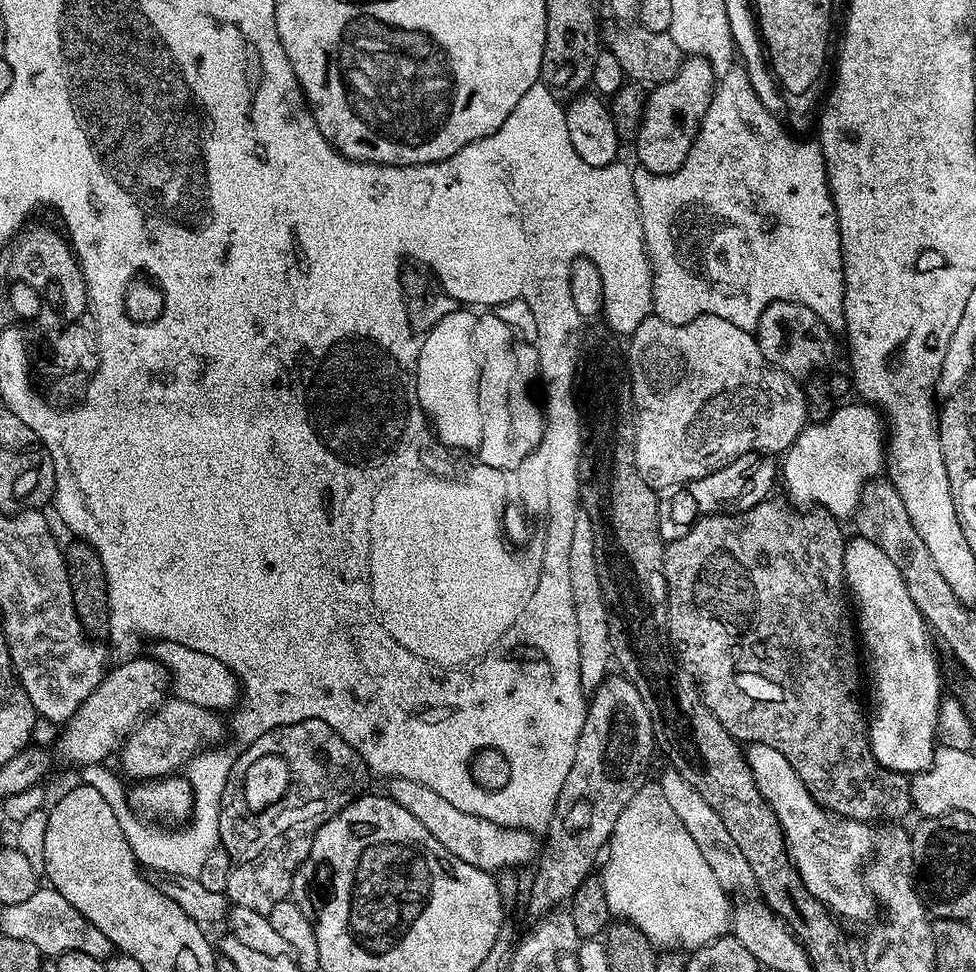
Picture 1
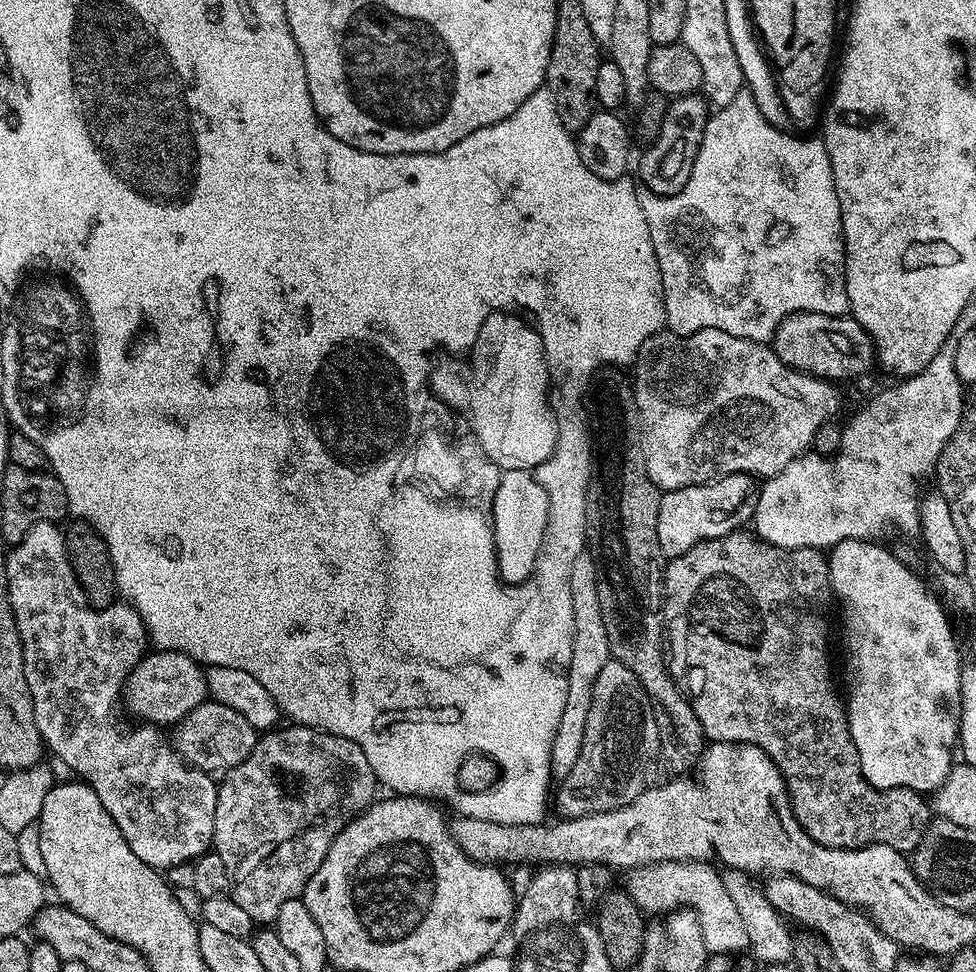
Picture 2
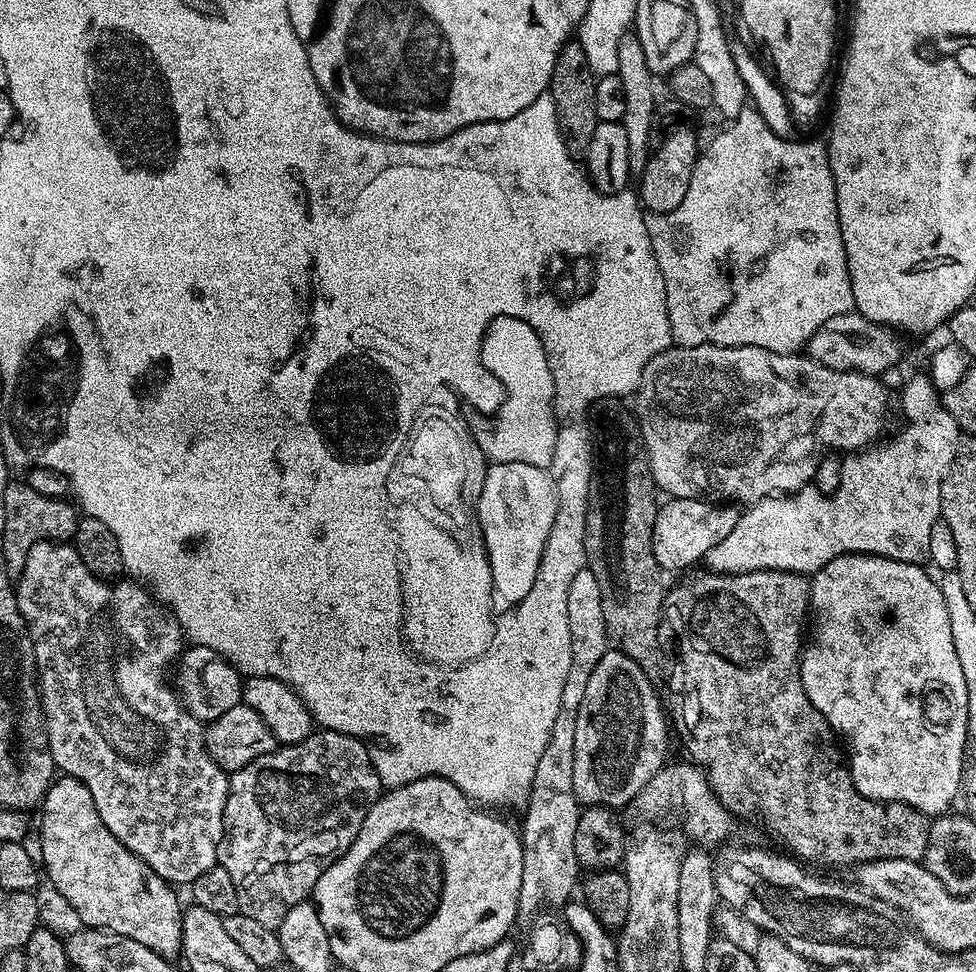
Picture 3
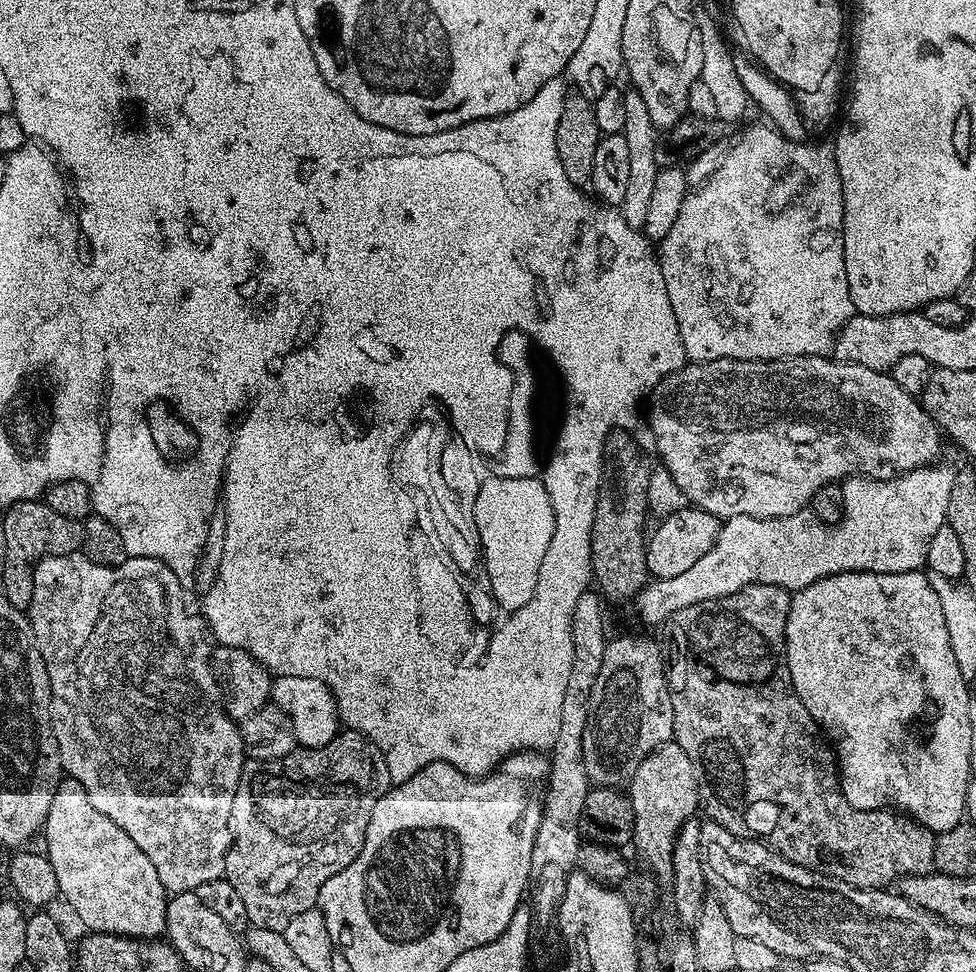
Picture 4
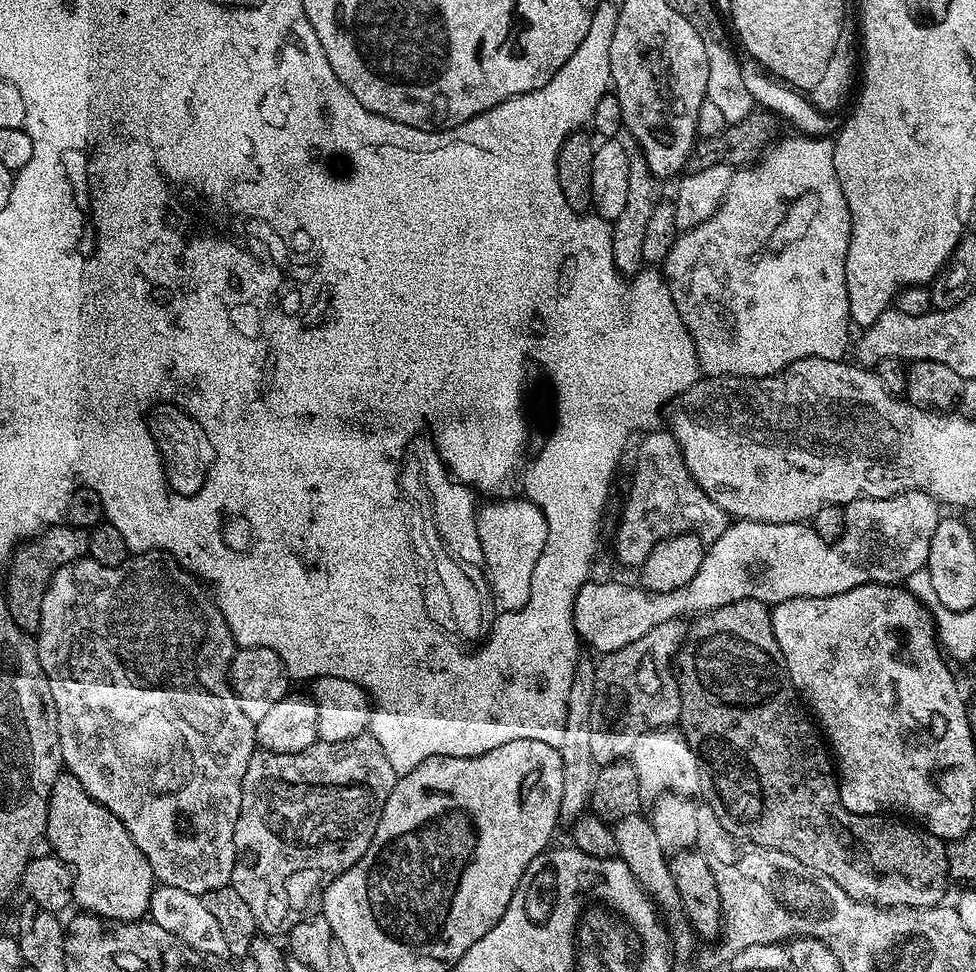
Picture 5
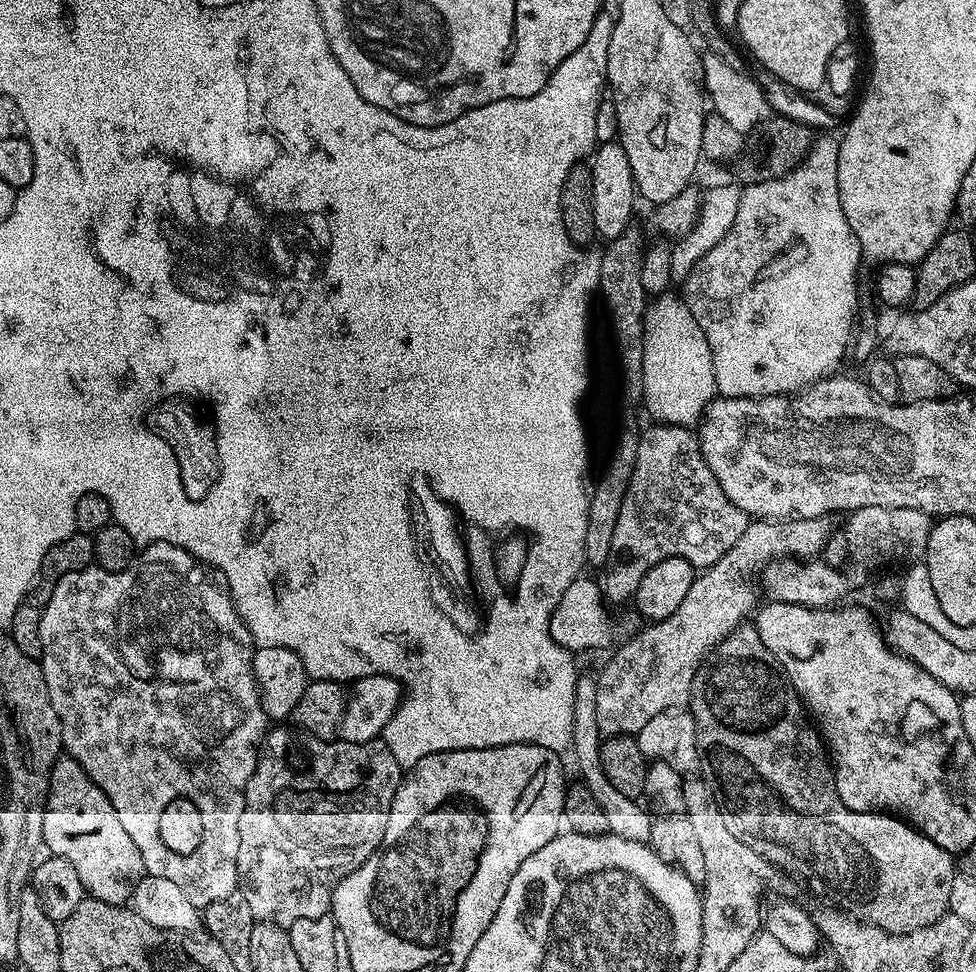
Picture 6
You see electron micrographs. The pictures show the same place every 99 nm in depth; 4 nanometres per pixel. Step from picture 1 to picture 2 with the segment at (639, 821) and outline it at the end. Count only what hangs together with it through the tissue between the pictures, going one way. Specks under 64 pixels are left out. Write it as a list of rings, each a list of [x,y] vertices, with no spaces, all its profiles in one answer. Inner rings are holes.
[[[663,860],[660,864],[645,864],[627,873],[626,891],[640,907],[641,913],[662,912],[669,914],[687,906],[697,913],[701,924],[702,938],[707,940],[709,953],[740,954],[749,947],[746,930],[740,927],[738,910],[730,902],[724,884],[717,873],[708,872],[709,865],[699,860]]]

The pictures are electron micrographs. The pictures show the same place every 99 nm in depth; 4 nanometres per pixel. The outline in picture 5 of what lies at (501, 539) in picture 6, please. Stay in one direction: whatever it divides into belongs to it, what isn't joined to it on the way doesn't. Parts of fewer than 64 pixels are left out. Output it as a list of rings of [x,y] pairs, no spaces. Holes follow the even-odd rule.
[[[423,424],[422,427],[424,428],[424,437],[428,439],[432,452],[436,452],[436,460],[440,460],[440,468],[444,468],[444,476],[448,476],[448,480],[452,480],[452,484],[456,484],[456,488],[464,488],[472,507],[472,516],[468,516],[468,520],[472,520],[472,532],[476,532],[476,548],[480,548],[480,576],[484,576],[488,604],[492,604],[492,620],[488,620],[486,631],[482,633],[482,638],[486,641],[491,636],[496,636],[496,627],[499,626],[500,620],[504,620],[504,616],[516,616],[519,612],[524,612],[524,608],[528,608],[528,604],[532,604],[536,568],[540,568],[540,560],[544,560],[542,553],[548,552],[548,539],[552,537],[552,523],[548,520],[548,512],[544,512],[544,504],[540,504],[540,500],[536,500],[536,496],[532,496],[532,492],[528,492],[528,480],[524,480],[524,476],[516,476],[516,480],[508,480],[508,484],[496,484],[496,488],[480,488],[480,484],[476,484],[476,480],[464,480],[464,476],[460,476],[460,472],[456,472],[456,468],[452,468],[452,460],[448,460],[448,456],[444,456],[444,448],[440,448],[440,440],[436,440],[436,432],[432,432],[432,428],[428,428],[428,424]],[[496,504],[528,504],[528,508],[536,508],[536,512],[540,512],[540,520],[544,520],[544,544],[540,544],[540,552],[536,552],[536,564],[532,564],[532,576],[528,576],[528,596],[524,596],[524,604],[516,604],[516,608],[504,608],[504,604],[500,604],[500,596],[496,596],[496,584],[492,584],[492,572],[488,572],[488,552],[484,552],[484,540],[480,540],[480,516],[484,516],[484,512],[488,512],[488,508],[496,508]]]

